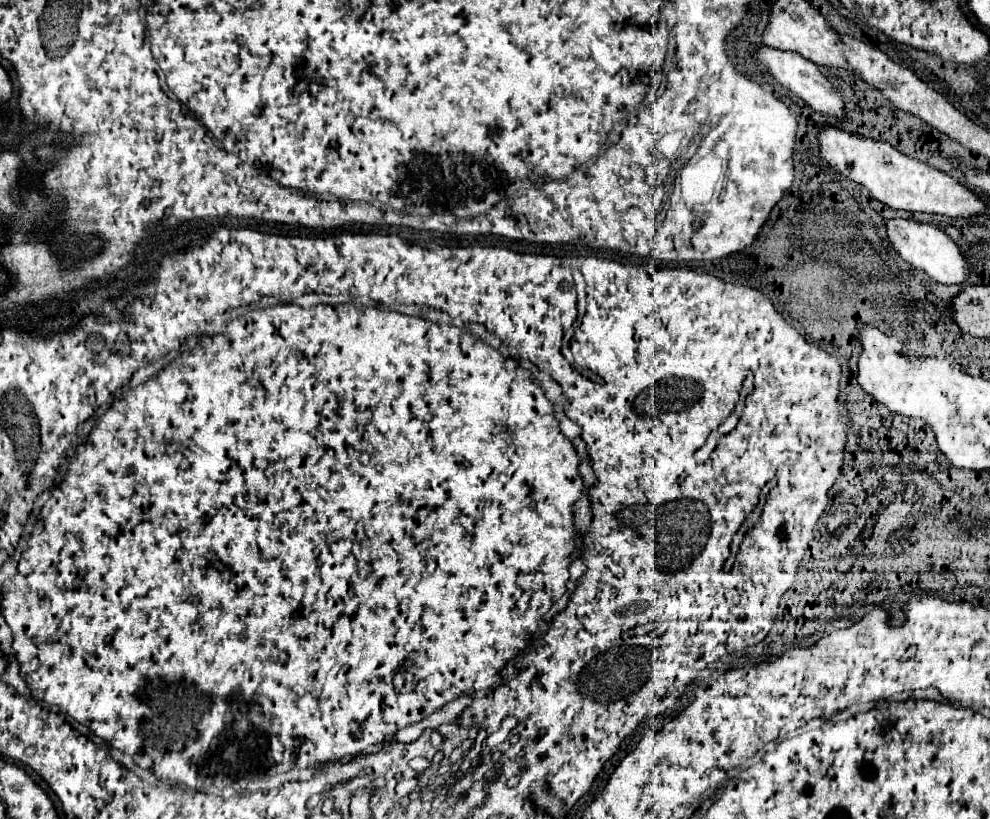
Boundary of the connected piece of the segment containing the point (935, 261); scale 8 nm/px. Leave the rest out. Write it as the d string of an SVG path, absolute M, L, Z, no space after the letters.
M892 218L886 222L886 232L888 240L892 242L894 250L914 268L926 272L932 280L942 282L942 284L966 284L968 278L972 276L972 268L966 260L966 256L960 252L958 244L944 234L940 228L932 224L922 224L916 220L902 220L902 218Z

